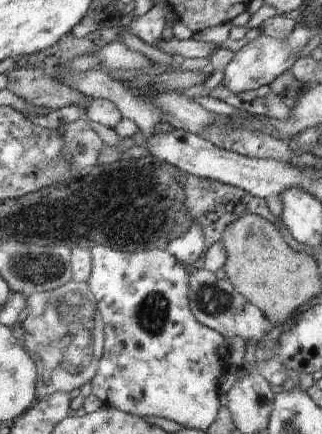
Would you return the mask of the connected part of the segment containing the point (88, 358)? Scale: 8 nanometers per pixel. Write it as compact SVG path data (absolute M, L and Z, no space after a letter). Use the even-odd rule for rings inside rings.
M70 280L66 285L55 290L32 294L28 299L28 314L23 319L24 349L28 351L37 367L35 383L36 399L45 399L56 392L69 394L74 388L90 382L96 375L97 360L104 347L104 322L98 313L97 301L86 282Z

